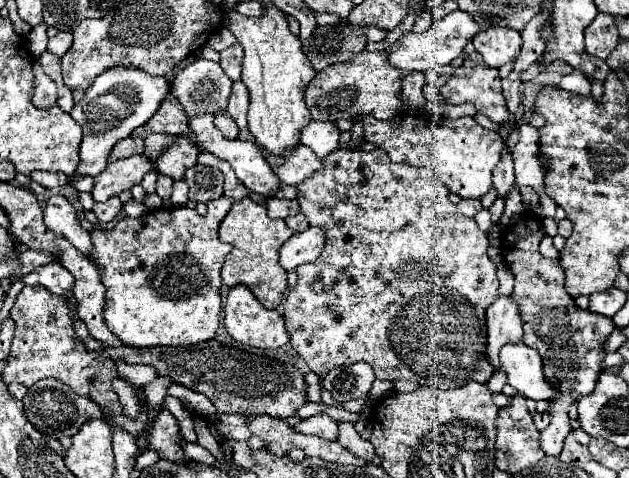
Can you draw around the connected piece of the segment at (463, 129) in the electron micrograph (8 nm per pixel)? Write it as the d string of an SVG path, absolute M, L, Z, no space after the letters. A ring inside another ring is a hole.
M402 112L398 114L394 120L376 120L374 116L364 116L364 140L372 142L376 148L382 148L388 152L392 162L398 164L408 164L414 168L430 168L434 170L434 174L440 178L440 182L454 194L458 194L460 198L482 198L490 186L492 186L492 170L498 164L500 156L502 156L502 138L496 130L488 130L484 126L480 126L474 118L458 118L458 120L450 120L450 118L442 118L440 124L430 122L426 124L426 120L410 114L410 112Z

